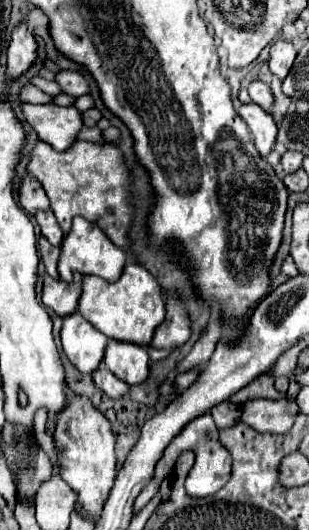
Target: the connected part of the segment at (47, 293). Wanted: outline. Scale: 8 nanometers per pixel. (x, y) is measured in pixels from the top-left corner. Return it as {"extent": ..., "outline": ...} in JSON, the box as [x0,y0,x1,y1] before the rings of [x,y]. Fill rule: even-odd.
{"extent":[42,274,82,316],"outline":[[[48,274],[44,276],[44,286],[42,286],[42,302],[52,308],[60,316],[68,316],[76,310],[78,296],[82,292],[80,288],[80,276],[74,274],[74,282],[64,282],[64,280],[54,280]]]}

